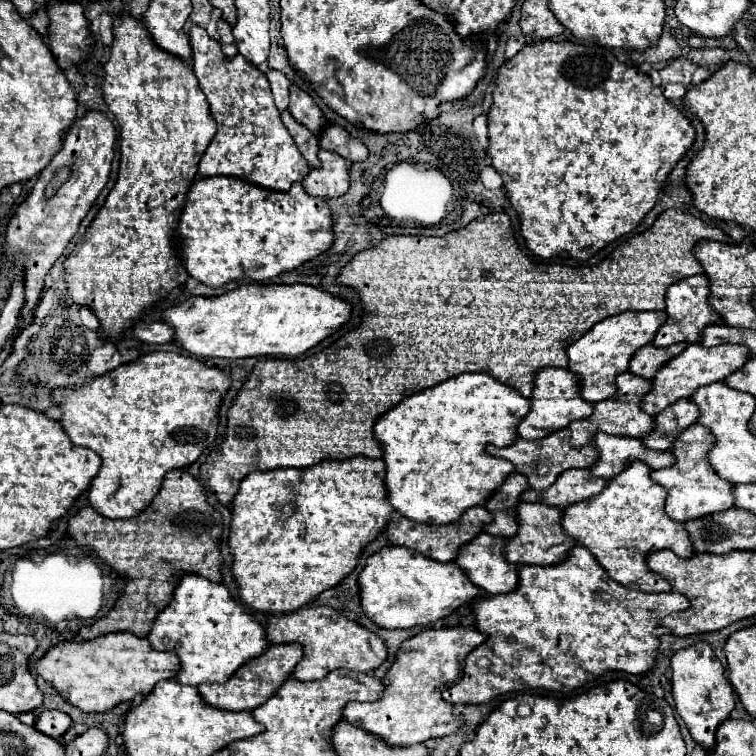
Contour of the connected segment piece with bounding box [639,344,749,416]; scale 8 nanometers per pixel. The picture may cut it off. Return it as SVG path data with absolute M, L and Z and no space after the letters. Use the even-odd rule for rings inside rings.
M689 344L679 356L671 358L665 366L657 370L657 376L653 376L651 380L651 390L641 398L639 404L647 414L655 416L661 410L665 410L669 404L673 404L675 400L689 398L699 386L719 382L731 372L739 370L747 362L747 358L749 358L749 350L739 344L721 344L713 348L705 348L701 344Z

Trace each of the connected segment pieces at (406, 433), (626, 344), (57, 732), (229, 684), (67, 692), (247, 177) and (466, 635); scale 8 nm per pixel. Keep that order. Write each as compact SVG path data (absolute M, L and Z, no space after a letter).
M461 374L449 378L433 388L425 388L407 396L389 412L375 420L373 434L383 448L383 462L387 468L385 488L387 500L401 516L421 524L449 524L457 520L467 508L483 504L501 480L515 468L507 460L489 456L485 444L509 446L517 438L517 422L529 412L529 400L519 396L513 388L493 380L489 374Z
M625 312L601 320L587 334L567 346L569 366L567 370L579 376L579 394L585 402L599 402L615 394L615 376L629 368L629 360L635 350L649 344L655 338L657 328L665 322L665 312Z
M45 710L37 716L35 728L53 740L59 740L71 728L71 718L61 710Z
M271 644L265 648L261 656L255 656L253 660L245 662L225 684L201 684L197 690L201 698L219 710L253 710L259 704L263 704L269 696L275 694L275 690L281 686L281 682L287 680L287 676L293 672L297 660L303 658L301 644Z
M121 632L97 636L97 640L85 642L59 642L35 662L35 672L69 704L81 708L83 712L107 712L119 702L133 700L137 692L149 694L159 680L173 678L177 664L177 656L153 650L147 638Z
M193 24L189 34L193 46L193 70L207 96L211 114L219 124L215 138L199 162L199 174L203 178L235 176L249 184L287 192L293 182L301 182L311 172L311 166L293 144L289 132L285 132L265 74L251 66L241 54L225 58L219 42L209 40L205 28Z
M471 626L421 630L401 644L401 652L385 674L381 698L375 702L349 702L341 712L343 720L379 736L389 746L411 746L455 734L463 720L453 714L453 706L441 698L441 692L455 684L463 672L465 656L483 640L485 636Z

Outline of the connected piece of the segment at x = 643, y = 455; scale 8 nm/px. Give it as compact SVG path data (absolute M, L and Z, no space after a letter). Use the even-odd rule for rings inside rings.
M597 432L597 436L593 436L593 444L599 450L599 458L597 464L593 464L591 472L605 480L623 472L631 460L641 460L651 470L667 468L673 464L673 454L649 450L641 444L639 438L609 436L605 432Z

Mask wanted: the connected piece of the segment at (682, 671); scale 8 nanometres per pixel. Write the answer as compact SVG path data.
M697 642L689 648L683 648L675 652L671 658L671 688L673 688L673 700L679 716L687 724L693 740L701 744L703 748L713 748L715 744L715 730L717 726L729 718L731 710L735 708L735 692L725 678L725 670L721 662L717 660L711 644Z

